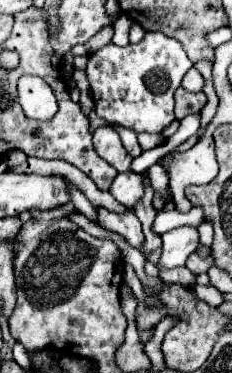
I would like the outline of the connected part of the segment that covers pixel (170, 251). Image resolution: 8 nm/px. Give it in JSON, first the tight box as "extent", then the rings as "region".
{"extent":[157,226,199,270],"region":[[[189,226],[165,232],[161,238],[163,238],[163,252],[157,262],[159,270],[173,270],[185,264],[189,254],[195,252],[199,244],[197,228],[189,228]]]}

